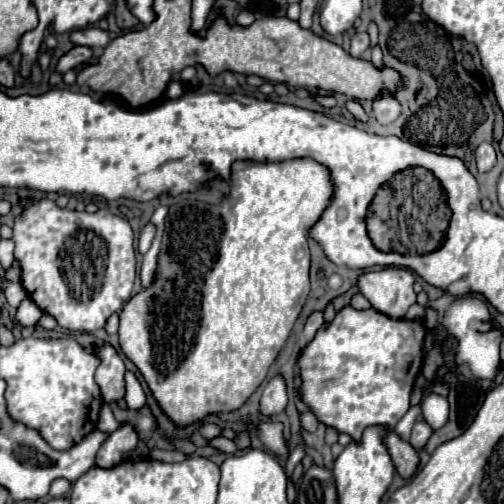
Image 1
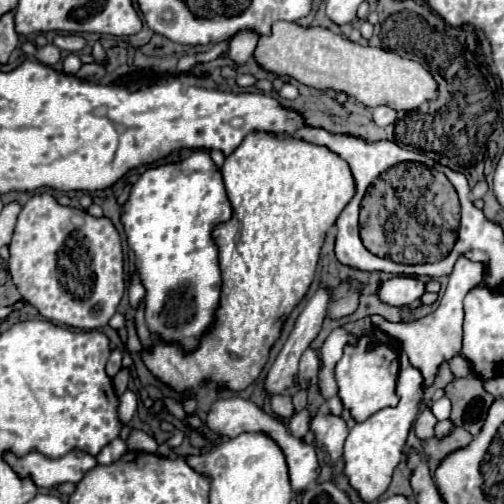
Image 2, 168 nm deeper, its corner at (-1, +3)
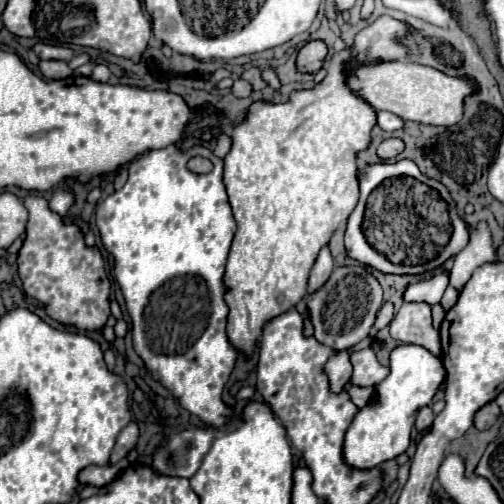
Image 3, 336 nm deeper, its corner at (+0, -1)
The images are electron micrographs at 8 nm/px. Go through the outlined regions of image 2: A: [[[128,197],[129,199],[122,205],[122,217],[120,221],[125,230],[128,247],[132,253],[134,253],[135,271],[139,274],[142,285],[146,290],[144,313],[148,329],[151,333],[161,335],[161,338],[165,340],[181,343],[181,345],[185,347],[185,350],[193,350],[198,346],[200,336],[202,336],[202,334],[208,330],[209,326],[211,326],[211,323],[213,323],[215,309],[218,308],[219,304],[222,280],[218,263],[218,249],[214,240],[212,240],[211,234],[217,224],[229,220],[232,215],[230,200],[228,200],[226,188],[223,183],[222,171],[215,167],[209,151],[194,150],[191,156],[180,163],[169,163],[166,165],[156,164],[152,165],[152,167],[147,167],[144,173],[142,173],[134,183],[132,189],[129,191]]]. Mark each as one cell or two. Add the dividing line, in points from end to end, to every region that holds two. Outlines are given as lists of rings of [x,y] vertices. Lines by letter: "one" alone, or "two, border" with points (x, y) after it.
A: one

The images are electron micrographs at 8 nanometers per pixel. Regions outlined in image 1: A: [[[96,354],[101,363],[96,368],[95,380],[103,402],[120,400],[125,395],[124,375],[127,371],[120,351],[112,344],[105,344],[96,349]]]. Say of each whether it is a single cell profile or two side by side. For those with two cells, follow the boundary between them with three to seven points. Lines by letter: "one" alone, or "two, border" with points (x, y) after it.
A: one

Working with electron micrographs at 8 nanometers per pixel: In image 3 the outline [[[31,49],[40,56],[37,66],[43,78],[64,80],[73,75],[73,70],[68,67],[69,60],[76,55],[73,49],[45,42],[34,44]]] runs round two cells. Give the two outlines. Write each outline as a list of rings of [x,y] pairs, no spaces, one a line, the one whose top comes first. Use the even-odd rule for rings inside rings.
[[[37,43],[31,47],[33,52],[40,56],[41,60],[63,60],[63,62],[69,62],[69,60],[76,55],[73,49],[65,46],[55,46],[51,43]]]
[[[41,60],[37,66],[42,77],[48,80],[64,80],[73,75],[73,70],[63,60]]]

